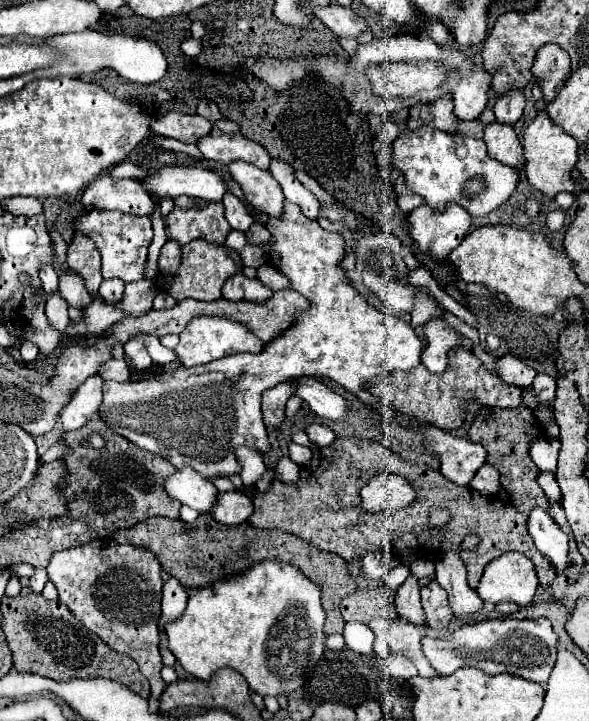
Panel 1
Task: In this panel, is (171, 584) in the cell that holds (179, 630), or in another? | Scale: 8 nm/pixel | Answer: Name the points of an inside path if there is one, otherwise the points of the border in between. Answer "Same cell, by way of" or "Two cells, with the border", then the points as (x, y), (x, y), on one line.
Two cells, with the border (164, 633), (165, 628), (170, 623), (180, 620), (180, 617), (184, 614), (189, 595)

